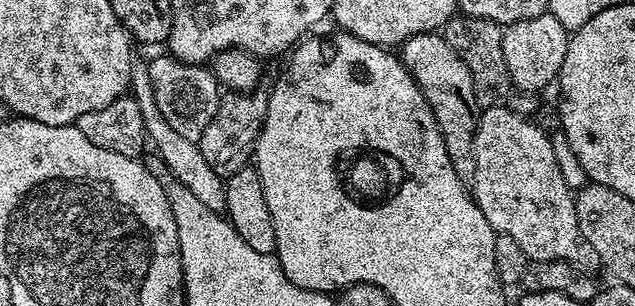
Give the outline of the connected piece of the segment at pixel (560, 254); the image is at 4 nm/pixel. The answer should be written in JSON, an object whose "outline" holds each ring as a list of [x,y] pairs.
{"outline":[[[507,106],[482,109],[479,112],[479,125],[473,138],[473,154],[475,155],[475,173],[469,182],[469,191],[474,199],[475,205],[481,210],[481,214],[485,214],[489,226],[493,226],[496,233],[513,238],[513,242],[517,242],[517,246],[521,246],[521,250],[525,250],[528,261],[567,260],[571,264],[583,266],[586,265],[585,262],[587,259],[592,259],[595,256],[593,246],[589,246],[589,242],[585,242],[585,238],[581,234],[581,226],[577,226],[573,190],[565,182],[565,178],[561,178],[561,170],[557,167],[557,158],[553,158],[551,137],[548,133],[542,132],[531,118],[521,116],[517,112],[512,112],[510,107]]]}

